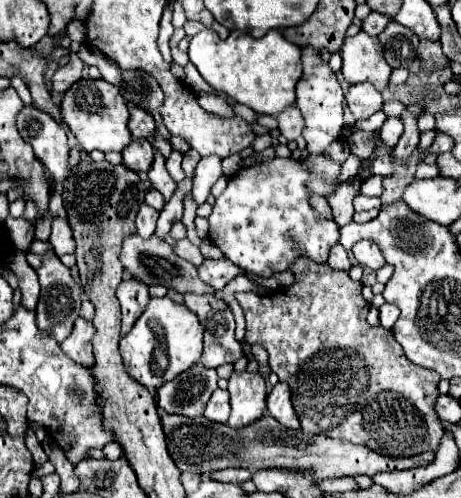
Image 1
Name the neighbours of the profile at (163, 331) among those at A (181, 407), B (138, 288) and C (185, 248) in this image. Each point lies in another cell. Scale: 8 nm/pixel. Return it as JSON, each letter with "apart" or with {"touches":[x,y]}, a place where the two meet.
{"A":{"touches":[176,376]},"B":{"touches":[137,318]},"C":"apart"}

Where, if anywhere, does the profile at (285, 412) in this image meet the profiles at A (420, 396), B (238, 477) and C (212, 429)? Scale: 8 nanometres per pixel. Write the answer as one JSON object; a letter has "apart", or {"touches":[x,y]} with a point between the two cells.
{"A":{"touches":[292,401]},"B":"apart","C":{"touches":[280,422]}}

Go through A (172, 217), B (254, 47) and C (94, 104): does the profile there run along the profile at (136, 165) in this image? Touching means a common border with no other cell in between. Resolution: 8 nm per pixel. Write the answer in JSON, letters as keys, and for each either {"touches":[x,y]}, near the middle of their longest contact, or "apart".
{"A":"apart","B":"apart","C":{"touches":[127,144]}}

